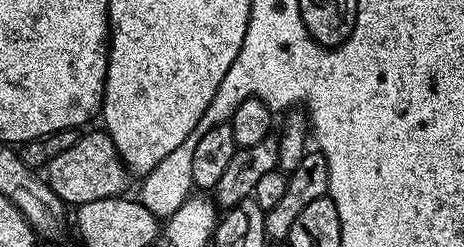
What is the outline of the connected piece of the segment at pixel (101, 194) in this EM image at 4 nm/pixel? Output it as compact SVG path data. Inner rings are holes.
M105 130L98 131L84 131L79 140L73 142L69 150L65 150L65 154L57 154L57 158L50 160L45 169L47 185L68 206L88 204L105 198L119 198L126 193L123 191L127 188L129 169L119 157L111 135Z

